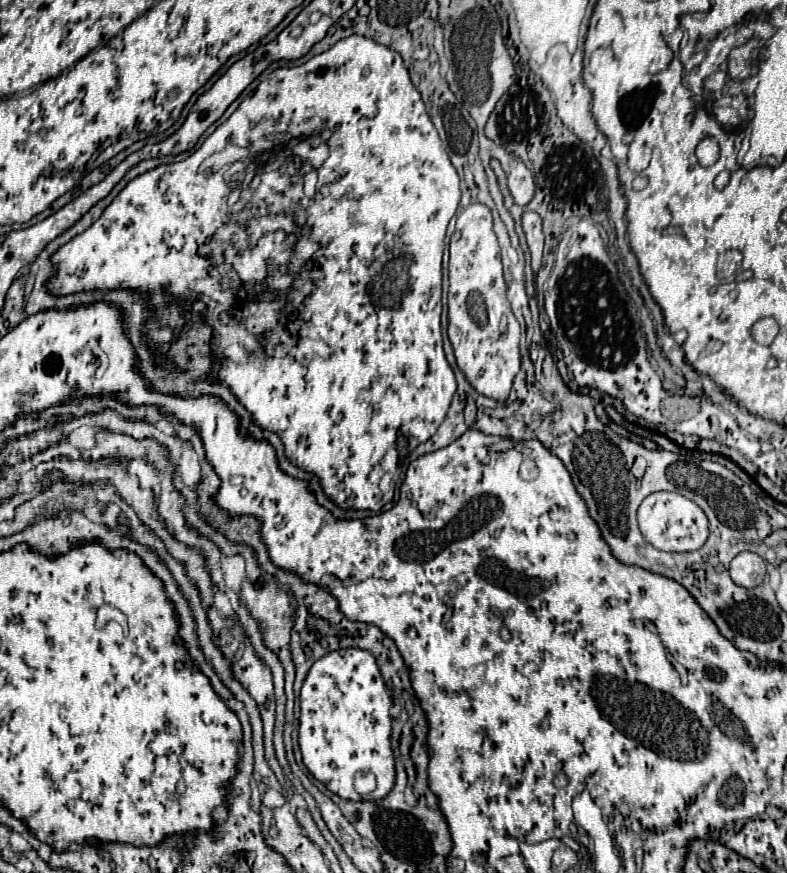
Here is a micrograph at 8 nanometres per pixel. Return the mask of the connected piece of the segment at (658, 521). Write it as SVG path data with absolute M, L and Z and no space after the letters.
M677 492L649 494L637 511L637 520L645 540L665 552L691 552L699 550L709 534L709 522L705 512L685 496Z

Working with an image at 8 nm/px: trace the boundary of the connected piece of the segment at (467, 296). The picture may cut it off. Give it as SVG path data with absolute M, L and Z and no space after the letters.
M479 202L467 206L457 216L457 228L451 236L447 334L457 366L469 384L481 396L505 402L521 366L519 322L505 298L501 254L493 232L491 210Z

